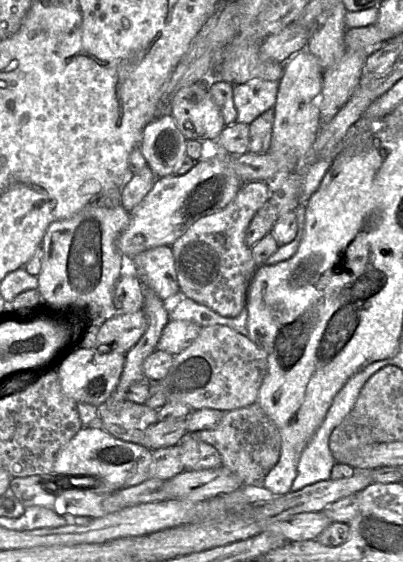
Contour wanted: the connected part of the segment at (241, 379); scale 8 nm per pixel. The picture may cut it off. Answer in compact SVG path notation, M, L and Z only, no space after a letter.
M215 324L202 327L197 339L174 355L172 366L160 383L167 401L184 403L192 410L210 408L226 412L256 403L267 369L266 352L248 336L227 325Z

